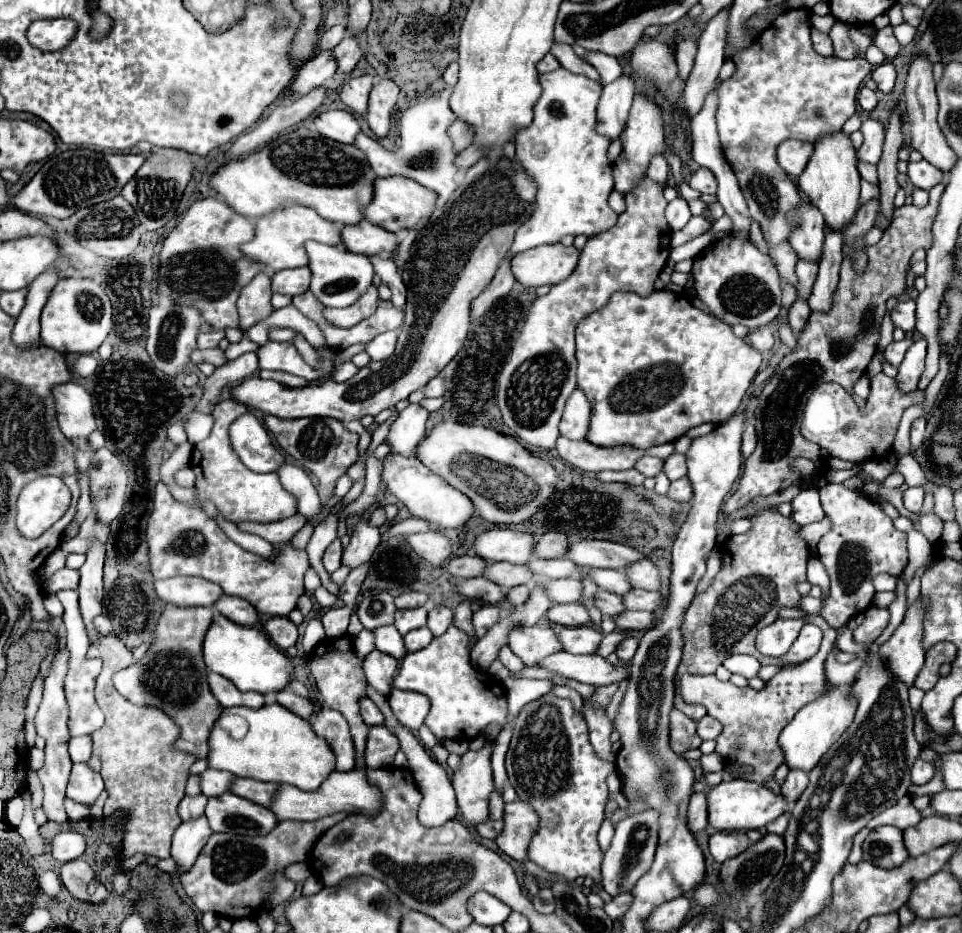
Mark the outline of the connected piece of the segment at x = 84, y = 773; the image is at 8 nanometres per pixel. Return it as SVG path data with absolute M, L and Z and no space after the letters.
M73 763L67 785L67 797L73 801L93 805L95 799L101 795L101 791L103 791L101 773L93 771L87 763Z

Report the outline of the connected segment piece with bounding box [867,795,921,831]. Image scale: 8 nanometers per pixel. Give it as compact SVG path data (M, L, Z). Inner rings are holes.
M905 795L893 807L889 807L883 813L879 813L877 817L873 817L867 823L867 827L875 829L875 827L881 827L881 825L893 825L893 827L899 827L901 831L905 831L907 827L915 827L919 821L921 821L919 811L911 805L911 797Z

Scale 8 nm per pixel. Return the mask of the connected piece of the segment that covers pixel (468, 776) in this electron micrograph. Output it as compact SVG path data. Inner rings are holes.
M487 741L479 751L467 751L453 775L457 805L469 827L477 827L489 815L489 797L493 793L491 749L493 741Z

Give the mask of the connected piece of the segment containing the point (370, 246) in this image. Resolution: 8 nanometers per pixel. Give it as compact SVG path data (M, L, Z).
M361 221L357 225L347 225L341 231L343 243L353 253L377 255L377 253L393 253L399 245L395 233L389 233L369 221Z

